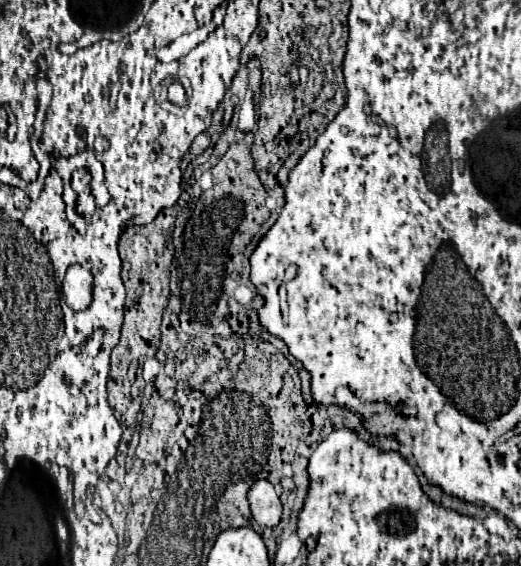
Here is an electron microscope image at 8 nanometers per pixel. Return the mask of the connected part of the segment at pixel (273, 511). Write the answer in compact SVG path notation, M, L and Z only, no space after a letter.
M258 479L248 489L248 503L256 523L264 527L276 527L282 515L282 503L274 487L266 479Z

